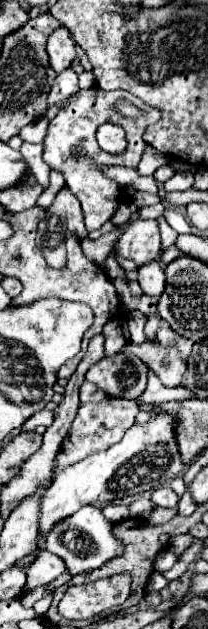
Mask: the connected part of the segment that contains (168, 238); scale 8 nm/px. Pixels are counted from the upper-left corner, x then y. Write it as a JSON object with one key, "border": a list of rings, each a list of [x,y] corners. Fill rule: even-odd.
{"border":[[[159,217],[157,222],[159,222],[161,236],[161,254],[163,254],[169,246],[174,245],[178,234],[168,225],[164,217]]]}

